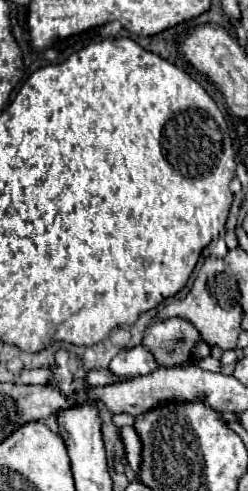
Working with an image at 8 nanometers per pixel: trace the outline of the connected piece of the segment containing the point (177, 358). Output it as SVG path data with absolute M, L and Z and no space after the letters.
M168 319L168 323L152 323L146 329L142 343L150 349L154 359L164 367L174 367L188 361L190 349L200 341L196 329L184 319Z

